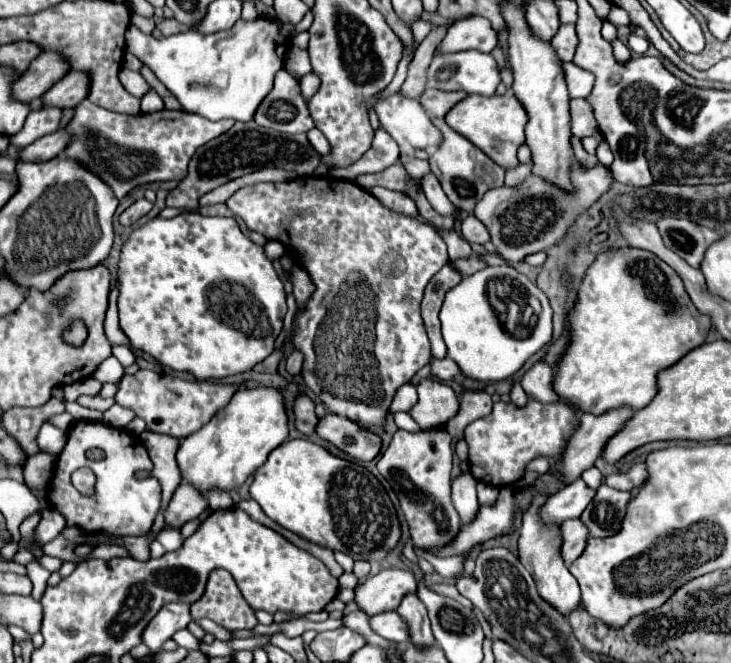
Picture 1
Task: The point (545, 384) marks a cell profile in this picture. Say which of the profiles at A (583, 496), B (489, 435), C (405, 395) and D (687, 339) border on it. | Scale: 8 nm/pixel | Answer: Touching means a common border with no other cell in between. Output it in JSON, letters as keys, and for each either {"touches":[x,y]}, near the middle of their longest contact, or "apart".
{"A":"apart","B":{"touches":[544,402]},"C":"apart","D":{"touches":[554,388]}}

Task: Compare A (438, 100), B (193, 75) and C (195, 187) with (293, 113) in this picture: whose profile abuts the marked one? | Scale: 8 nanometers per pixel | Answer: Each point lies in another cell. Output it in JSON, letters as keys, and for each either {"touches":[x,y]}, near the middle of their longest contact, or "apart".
{"A":"apart","B":{"touches":[267,93]},"C":{"touches":[277,130]}}

